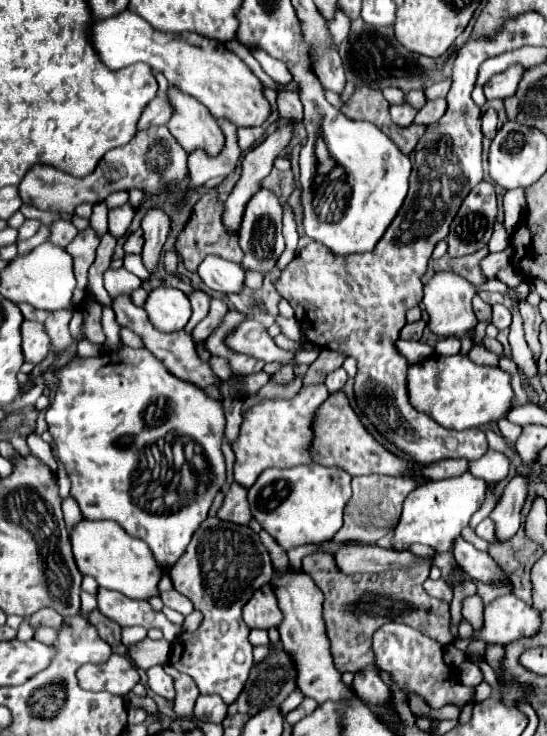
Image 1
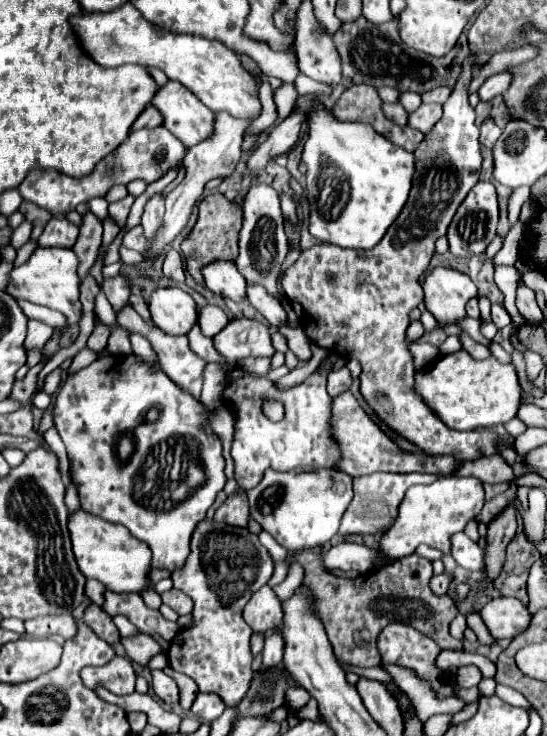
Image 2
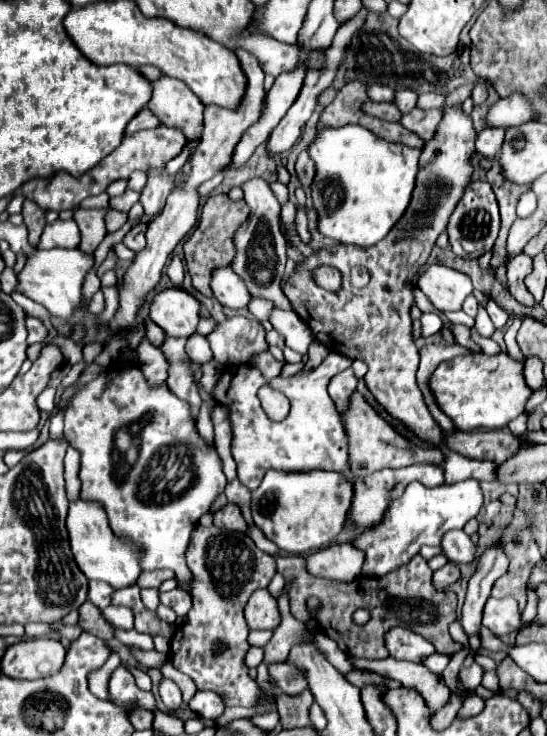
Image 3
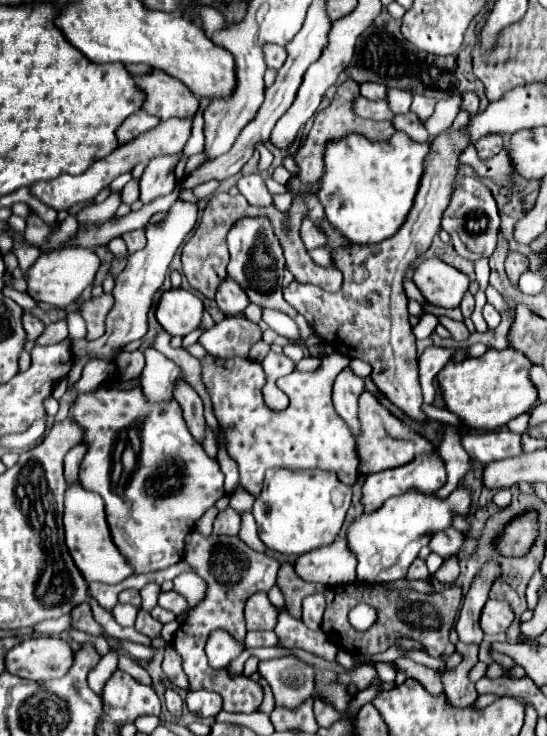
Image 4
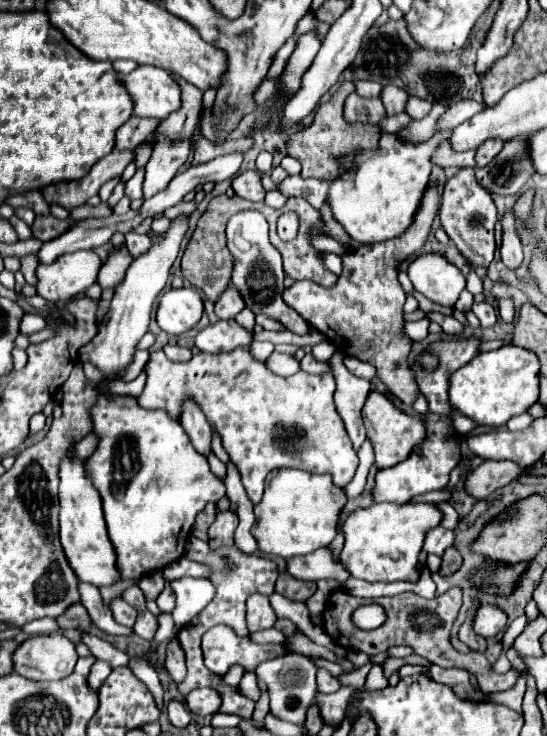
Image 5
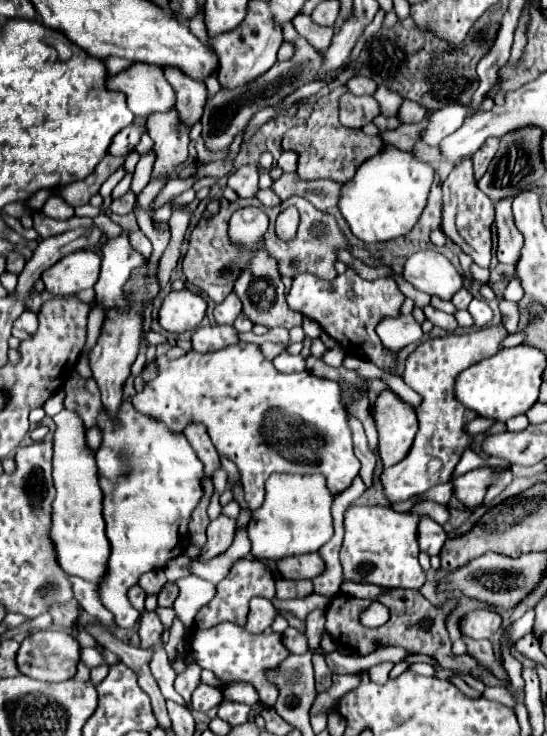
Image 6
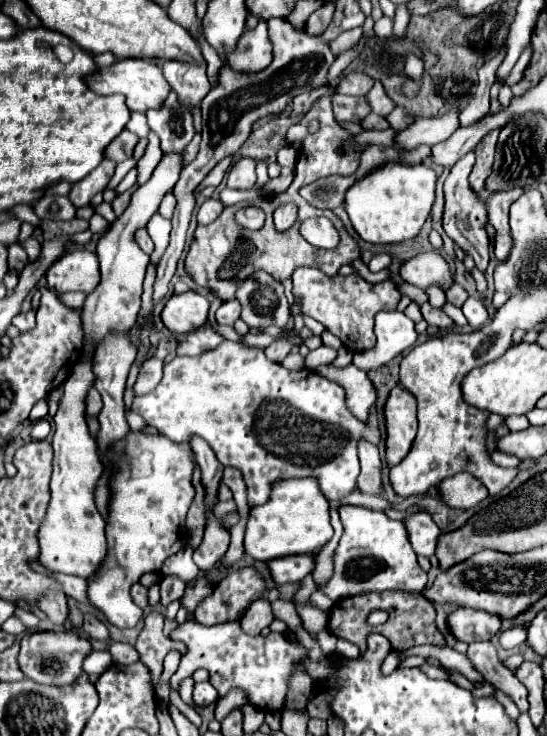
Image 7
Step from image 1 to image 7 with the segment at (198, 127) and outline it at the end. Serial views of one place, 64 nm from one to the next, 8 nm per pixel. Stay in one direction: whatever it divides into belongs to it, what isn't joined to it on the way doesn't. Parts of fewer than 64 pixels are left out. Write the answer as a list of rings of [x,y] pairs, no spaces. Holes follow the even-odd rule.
[[[120,60],[118,64],[114,64],[110,68],[96,70],[90,78],[92,78],[92,88],[96,88],[96,92],[104,92],[104,96],[106,94],[124,94],[126,104],[132,112],[144,114],[152,108],[162,108],[170,94],[168,82],[164,80],[160,66],[156,66],[154,62],[148,62],[148,60]]]

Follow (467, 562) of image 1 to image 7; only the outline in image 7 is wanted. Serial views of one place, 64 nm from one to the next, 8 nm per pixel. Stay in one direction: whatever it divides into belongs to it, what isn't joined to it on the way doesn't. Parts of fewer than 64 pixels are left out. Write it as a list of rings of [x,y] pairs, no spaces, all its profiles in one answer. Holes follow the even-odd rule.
[[[420,512],[420,514],[414,514],[414,516],[406,518],[404,522],[408,524],[408,534],[410,534],[412,546],[416,548],[416,554],[434,556],[442,530],[432,520],[432,516],[426,514],[426,512]]]

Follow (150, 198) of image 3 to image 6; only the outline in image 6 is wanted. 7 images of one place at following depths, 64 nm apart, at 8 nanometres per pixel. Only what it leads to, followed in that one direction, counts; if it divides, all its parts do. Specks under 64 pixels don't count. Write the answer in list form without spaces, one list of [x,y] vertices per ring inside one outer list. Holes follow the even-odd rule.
[[[176,110],[168,114],[156,114],[148,118],[148,134],[154,140],[156,160],[152,166],[152,178],[164,178],[176,172],[178,164],[188,158],[188,128],[178,124]]]

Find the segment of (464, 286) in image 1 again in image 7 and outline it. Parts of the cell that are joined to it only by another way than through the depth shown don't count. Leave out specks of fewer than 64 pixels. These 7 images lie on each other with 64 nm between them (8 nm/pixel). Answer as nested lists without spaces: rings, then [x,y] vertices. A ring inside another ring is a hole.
[[[422,252],[400,266],[400,278],[422,290],[440,286],[444,292],[454,284],[454,272],[438,252]]]

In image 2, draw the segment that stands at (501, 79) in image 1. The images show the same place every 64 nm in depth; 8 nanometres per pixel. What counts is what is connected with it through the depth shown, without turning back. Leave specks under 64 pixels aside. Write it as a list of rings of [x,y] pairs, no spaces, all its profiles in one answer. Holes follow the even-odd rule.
[[[500,72],[482,84],[478,94],[482,100],[492,100],[494,96],[504,94],[510,88],[510,84],[512,84],[512,72]]]

